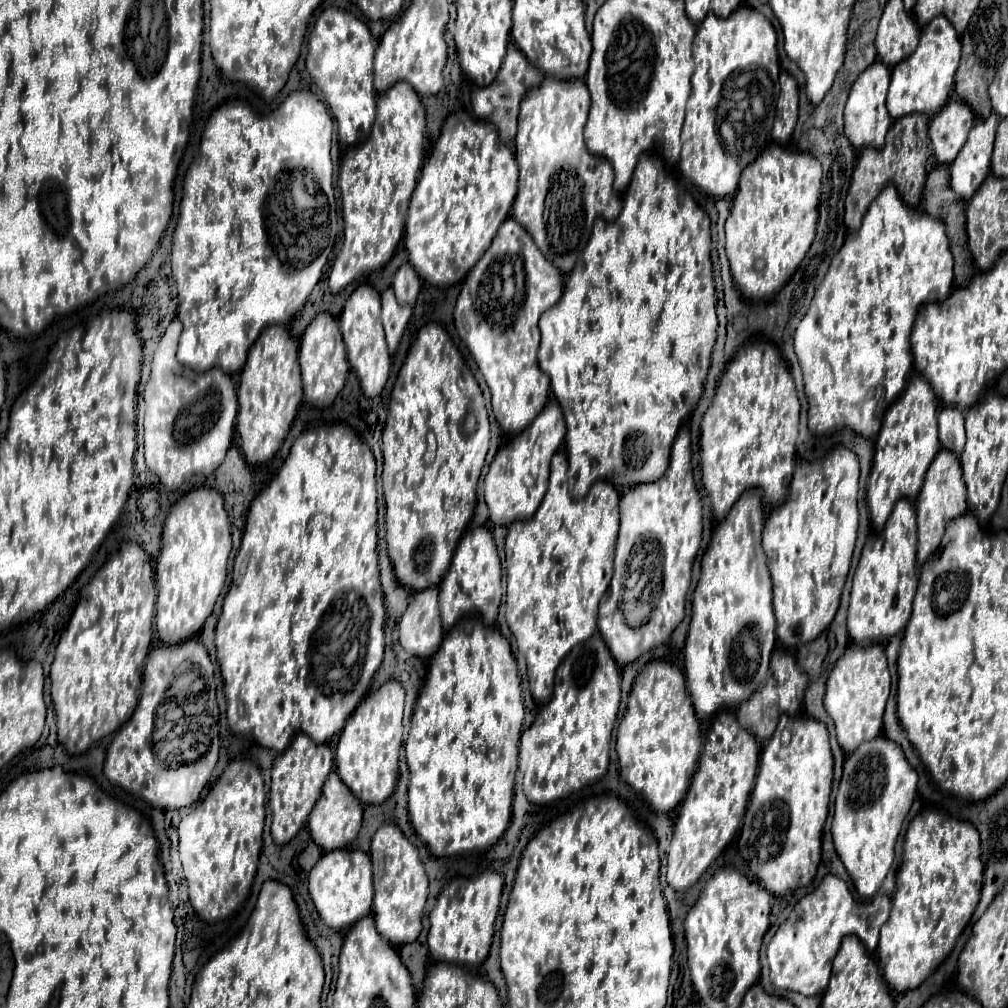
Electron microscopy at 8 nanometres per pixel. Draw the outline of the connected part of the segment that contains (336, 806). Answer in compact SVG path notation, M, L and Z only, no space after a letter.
M332 772L330 778L324 782L320 800L316 802L316 806L314 806L314 810L310 812L310 818L308 818L308 828L310 828L310 834L312 834L314 842L324 852L346 848L358 836L360 822L362 822L362 812L364 812L362 802L358 802L358 798L354 798L350 788L346 788L346 784L338 778L338 774Z

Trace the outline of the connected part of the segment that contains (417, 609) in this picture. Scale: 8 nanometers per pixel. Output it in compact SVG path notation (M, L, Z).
M438 586L414 592L400 618L400 646L420 658L430 658L442 642L442 622L438 614Z

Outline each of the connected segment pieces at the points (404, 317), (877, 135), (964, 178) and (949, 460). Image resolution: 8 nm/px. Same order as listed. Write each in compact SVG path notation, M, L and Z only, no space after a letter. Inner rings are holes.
M392 288L382 292L382 324L386 330L386 342L390 352L396 352L410 316L412 316L412 308L400 304Z
M876 60L872 66L868 66L854 82L846 110L844 110L844 128L850 142L860 150L862 146L882 146L884 136L892 124L892 118L886 110L886 94L890 84L890 66Z
M990 114L978 120L970 130L966 144L958 152L954 164L950 164L950 186L960 198L972 198L982 180L990 174L992 144L1000 118Z
M940 448L938 456L930 464L924 486L916 498L916 514L918 514L918 566L938 550L938 542L942 540L942 530L946 528L946 522L950 518L958 518L958 514L964 514L968 510L966 502L966 484L962 482L962 466L958 454L952 454L952 450Z

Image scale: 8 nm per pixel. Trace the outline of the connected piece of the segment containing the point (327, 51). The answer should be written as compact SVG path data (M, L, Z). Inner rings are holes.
M326 8L310 34L306 70L322 90L336 122L338 138L342 144L354 144L370 134L370 126L376 118L376 90L372 86L376 42L368 26L342 8Z

